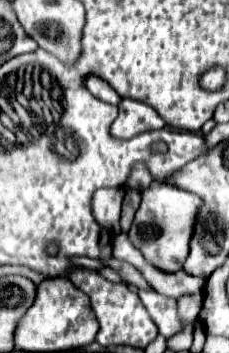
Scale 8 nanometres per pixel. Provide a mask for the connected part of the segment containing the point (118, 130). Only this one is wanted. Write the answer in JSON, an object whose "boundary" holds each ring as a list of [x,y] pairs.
{"boundary":[[[122,99],[118,105],[117,120],[111,126],[111,134],[115,138],[133,138],[141,132],[147,130],[157,130],[163,128],[165,122],[161,120],[161,116],[149,108],[143,102],[137,100]]]}

